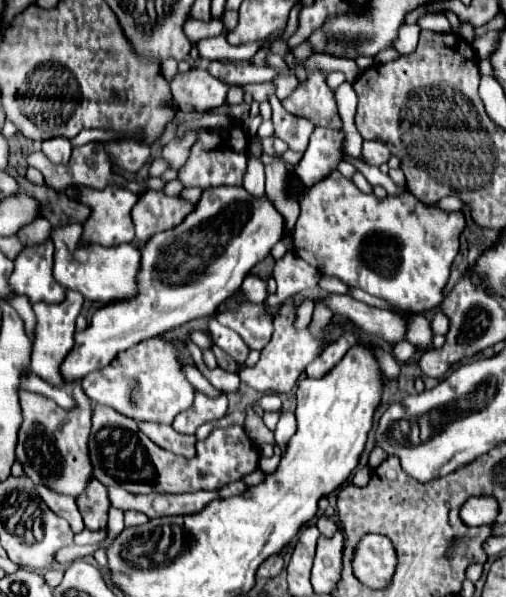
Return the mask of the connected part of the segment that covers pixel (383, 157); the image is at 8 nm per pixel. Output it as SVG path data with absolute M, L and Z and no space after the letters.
M366 140L362 144L362 158L368 162L368 164L384 164L388 162L390 158L390 150L382 144L382 142L376 142L376 140Z

